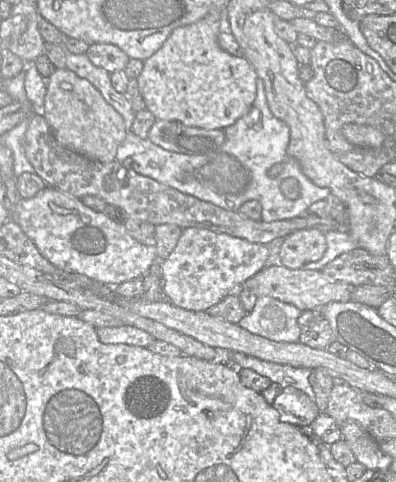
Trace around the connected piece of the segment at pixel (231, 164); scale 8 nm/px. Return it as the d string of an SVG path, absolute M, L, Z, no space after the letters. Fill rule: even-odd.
M63 44L66 54L67 69L76 73L79 77L88 80L104 97L105 101L110 104L124 119L126 128L126 138L119 145L116 154L116 161L123 165L130 165L134 171L142 176L146 176L170 186L182 193L194 196L200 200L210 202L223 209L239 212L242 204L250 200L258 200L262 205L261 221L273 222L278 220L292 219L306 213L308 208L315 202L327 200L331 191L328 188L322 188L315 185L302 171L299 162L288 155L287 148L290 141L289 126L273 115L269 109L264 82L261 78L257 78L256 98L253 106L248 114L238 119L233 125L225 128L225 142L215 151L203 155L187 155L176 153L163 149L154 144L150 139L142 139L135 135L132 131L132 125L136 113L132 109L131 100L126 94L117 92L112 84L110 73L101 67L95 66L86 53L73 54ZM283 164L280 174L275 178L268 176L269 169L274 165ZM287 178L295 178L300 186L300 196L296 200L287 199L280 190L280 184Z

